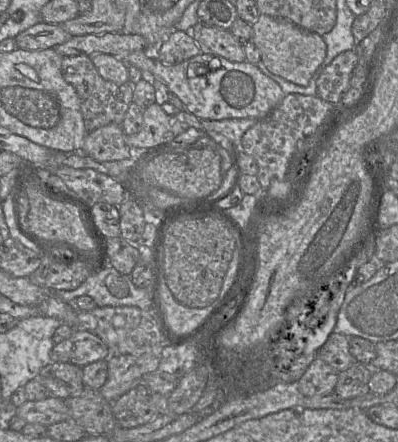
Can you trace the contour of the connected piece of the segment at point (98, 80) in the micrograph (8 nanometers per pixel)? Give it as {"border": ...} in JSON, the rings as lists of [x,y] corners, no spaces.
{"border":[[[87,55],[64,57],[61,72],[64,80],[75,88],[80,99],[86,133],[108,124],[122,124],[133,101],[133,83],[128,81],[124,84],[116,84],[104,79]]]}

